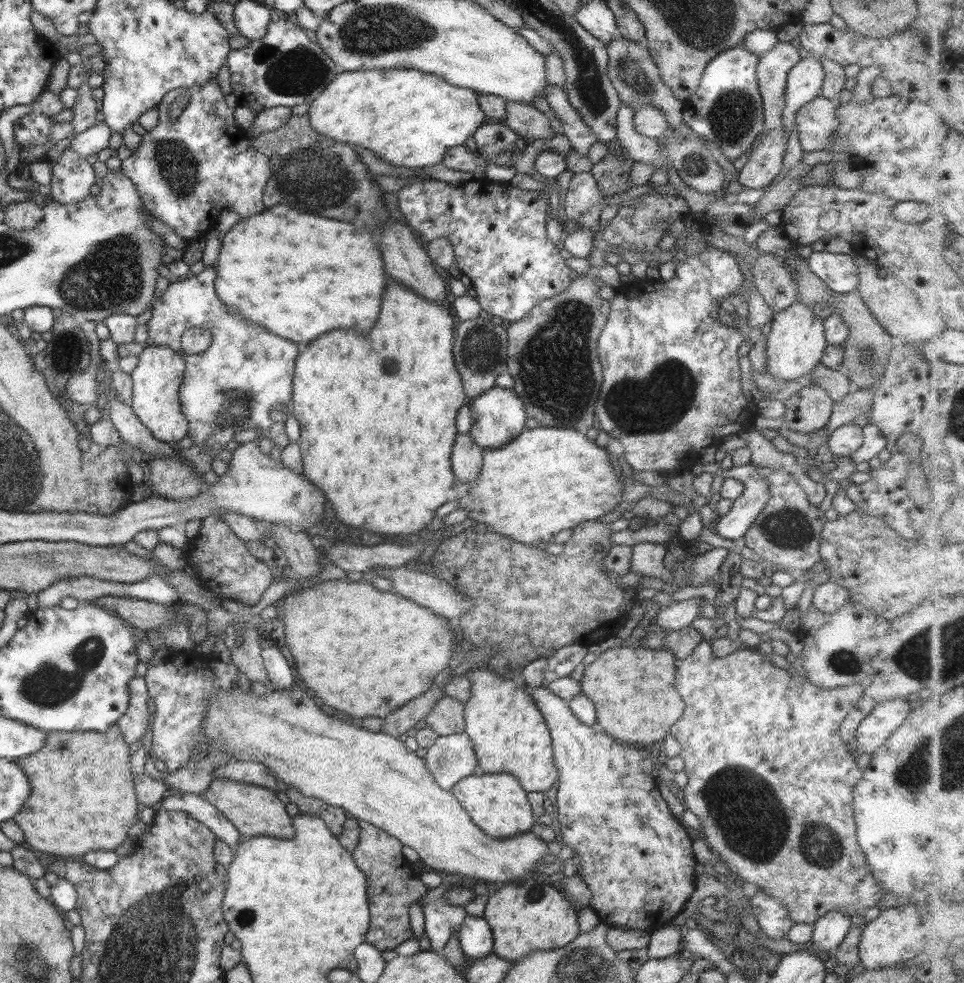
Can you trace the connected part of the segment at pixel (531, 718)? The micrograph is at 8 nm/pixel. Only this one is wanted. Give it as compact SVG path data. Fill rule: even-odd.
M481 664L477 668L471 668L465 672L465 678L469 680L469 698L464 702L464 730L469 737L473 752L477 759L477 766L483 770L484 774L506 773L513 776L525 792L546 792L551 788L557 779L557 769L554 766L552 755L551 737L548 728L533 704L531 696L527 694L525 685L517 685L510 680L498 677L491 672L486 664Z

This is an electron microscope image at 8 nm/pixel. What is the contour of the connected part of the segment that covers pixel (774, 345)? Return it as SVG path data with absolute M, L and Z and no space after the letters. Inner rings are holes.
M796 300L783 311L773 313L769 326L770 332L766 335L767 371L765 374L781 381L789 381L801 376L809 376L810 371L820 365L827 344L822 320L814 316L811 309Z

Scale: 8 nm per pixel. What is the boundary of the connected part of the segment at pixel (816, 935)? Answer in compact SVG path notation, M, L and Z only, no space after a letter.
M830 911L823 914L813 923L809 950L823 958L827 957L845 938L850 926L850 918L843 913Z

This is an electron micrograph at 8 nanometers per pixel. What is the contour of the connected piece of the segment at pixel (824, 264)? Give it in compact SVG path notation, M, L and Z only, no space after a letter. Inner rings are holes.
M812 252L805 260L809 270L833 293L855 291L858 271L849 254Z

